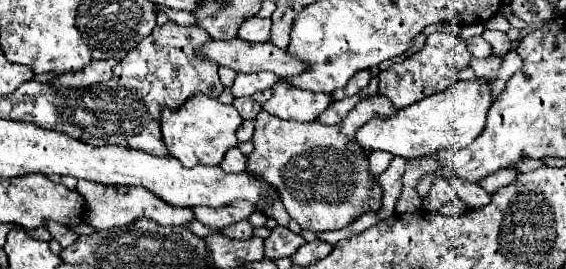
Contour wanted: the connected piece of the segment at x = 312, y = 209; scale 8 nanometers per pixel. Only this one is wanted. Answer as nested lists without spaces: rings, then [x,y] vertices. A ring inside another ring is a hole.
[[[371,96],[371,98],[363,98],[349,114],[345,120],[341,120],[341,124],[335,126],[325,126],[317,120],[313,122],[293,122],[293,120],[281,120],[277,116],[267,114],[265,110],[261,110],[255,118],[257,126],[255,126],[255,134],[253,134],[253,144],[255,150],[251,152],[251,156],[247,158],[247,170],[249,172],[259,172],[269,184],[273,184],[279,194],[281,194],[281,202],[287,208],[289,216],[303,228],[309,230],[313,234],[319,232],[327,232],[327,230],[339,230],[345,228],[347,224],[351,224],[359,214],[369,212],[369,210],[379,210],[381,208],[381,188],[377,182],[371,180],[369,176],[369,162],[367,162],[367,154],[365,158],[355,156],[353,152],[349,152],[345,148],[345,144],[349,140],[355,140],[355,132],[359,126],[363,126],[369,118],[377,116],[391,116],[395,112],[395,106],[391,104],[389,98],[385,96]]]

